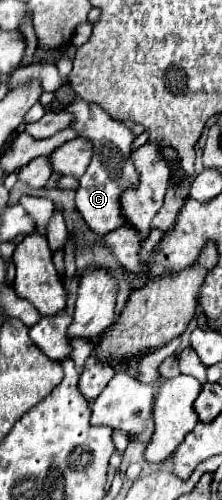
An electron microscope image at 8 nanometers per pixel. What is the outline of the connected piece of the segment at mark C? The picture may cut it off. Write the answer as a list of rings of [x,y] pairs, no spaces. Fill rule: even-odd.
[[[75,96],[75,100],[69,106],[65,106],[63,110],[73,114],[73,122],[69,124],[69,128],[77,132],[77,138],[83,138],[93,144],[93,156],[91,156],[87,172],[83,174],[83,178],[79,182],[75,204],[77,204],[77,210],[81,212],[83,220],[87,222],[87,226],[95,234],[103,236],[125,224],[125,220],[121,218],[121,212],[119,212],[119,196],[125,186],[137,184],[137,172],[133,168],[133,162],[129,162],[131,142],[135,136],[123,122],[113,120],[99,104],[91,104],[91,102],[83,100],[81,96]]]

